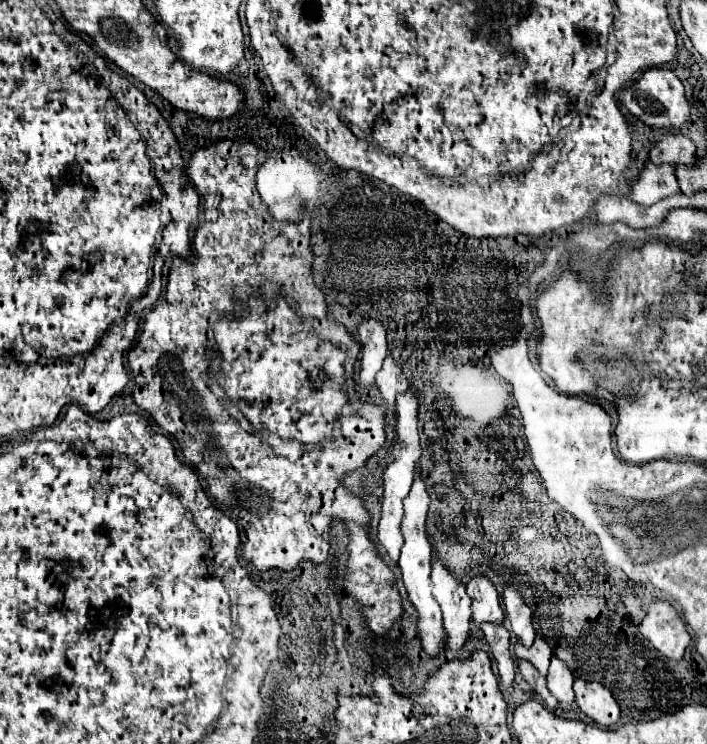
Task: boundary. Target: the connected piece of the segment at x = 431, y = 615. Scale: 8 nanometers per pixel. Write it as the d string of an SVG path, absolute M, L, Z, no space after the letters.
M416 471L416 485L412 485L412 493L404 499L404 547L398 559L398 567L402 571L402 581L408 591L408 599L418 611L418 637L422 641L422 649L428 653L428 657L436 659L440 655L440 643L444 641L444 627L442 627L442 613L440 605L432 597L432 581L430 581L430 571L432 571L432 547L428 543L426 535L426 511L428 511L428 493L424 487L424 481L420 477L420 471Z

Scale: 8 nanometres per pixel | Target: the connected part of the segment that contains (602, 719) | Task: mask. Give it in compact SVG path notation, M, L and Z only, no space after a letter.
M576 679L574 693L580 711L586 717L590 717L598 727L610 727L620 719L618 703L614 701L612 693L604 685L596 681Z

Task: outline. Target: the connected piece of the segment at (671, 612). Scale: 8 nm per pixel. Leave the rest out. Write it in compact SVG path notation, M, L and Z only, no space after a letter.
M656 601L650 605L644 621L640 623L640 633L670 661L680 661L690 645L684 621L668 601Z

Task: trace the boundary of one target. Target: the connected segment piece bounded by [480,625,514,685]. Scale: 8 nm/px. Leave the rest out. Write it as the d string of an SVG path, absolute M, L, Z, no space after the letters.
M482 625L484 637L490 645L490 653L498 665L502 685L514 683L514 661L510 657L510 633L504 625Z

